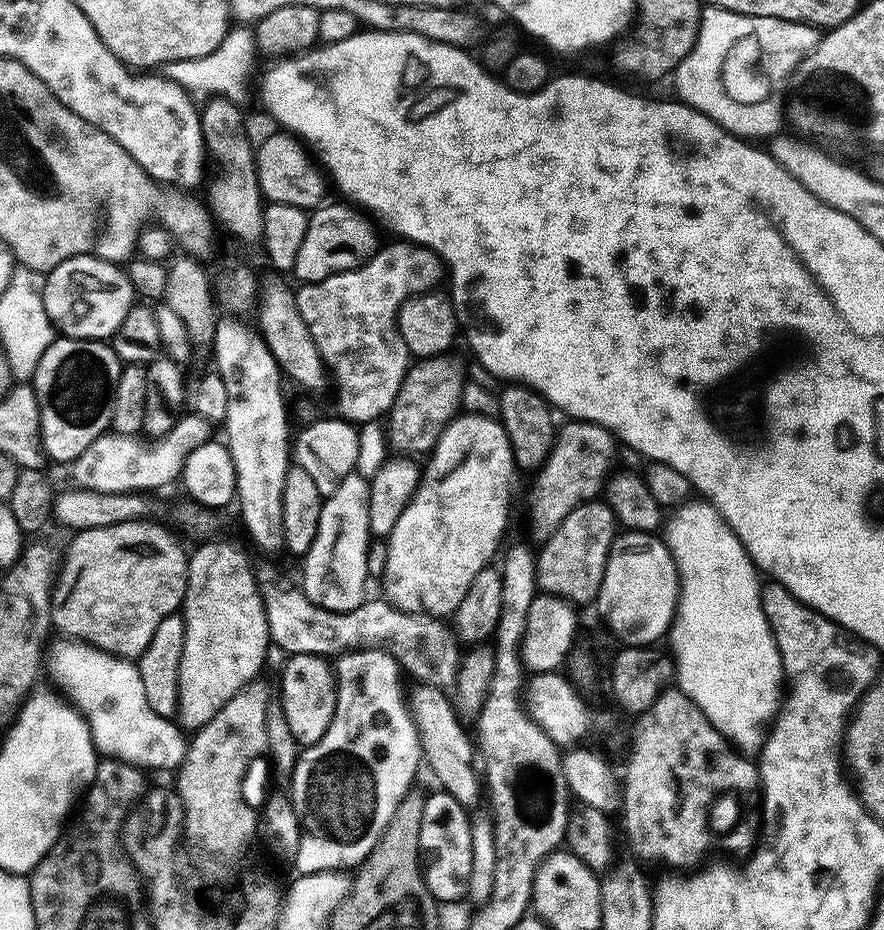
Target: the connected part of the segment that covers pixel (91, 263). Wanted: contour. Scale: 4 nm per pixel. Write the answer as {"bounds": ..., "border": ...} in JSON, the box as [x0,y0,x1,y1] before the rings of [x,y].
{"bounds":[44,256,134,341],"border":[[[75,256],[62,262],[57,268],[47,273],[44,282],[44,305],[46,314],[52,320],[52,327],[61,337],[74,340],[107,341],[122,326],[122,318],[126,318],[132,309],[134,293],[128,281],[128,273],[123,267],[110,260],[99,260],[96,256]]]}

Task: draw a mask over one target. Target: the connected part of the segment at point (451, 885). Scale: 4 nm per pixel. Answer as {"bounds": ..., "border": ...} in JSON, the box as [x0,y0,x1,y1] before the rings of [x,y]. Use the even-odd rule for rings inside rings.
{"bounds":[420,790,474,901],"border":[[[436,790],[426,797],[426,806],[422,806],[422,834],[420,835],[420,851],[422,853],[422,871],[426,886],[437,901],[461,900],[468,894],[468,879],[474,853],[471,850],[472,820],[469,809],[460,805],[448,792]]]}

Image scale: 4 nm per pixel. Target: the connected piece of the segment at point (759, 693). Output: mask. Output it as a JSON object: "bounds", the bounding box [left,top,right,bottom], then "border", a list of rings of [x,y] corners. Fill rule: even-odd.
{"bounds":[666,502,782,754],"border":[[[689,502],[684,504],[683,507],[675,509],[666,522],[666,532],[668,528],[666,543],[669,552],[672,554],[672,560],[676,564],[676,574],[680,577],[680,598],[676,605],[676,619],[672,621],[670,629],[670,637],[672,636],[672,648],[670,647],[670,652],[676,662],[676,680],[678,681],[678,687],[701,708],[706,714],[706,718],[710,718],[710,722],[728,741],[745,754],[756,754],[763,748],[766,733],[769,731],[770,725],[775,721],[782,707],[782,665],[780,663],[780,651],[776,648],[776,640],[772,636],[770,626],[766,622],[766,614],[762,610],[762,602],[760,601],[762,580],[759,580],[761,577],[758,575],[756,565],[752,563],[752,559],[748,556],[748,551],[744,549],[742,542],[734,534],[732,527],[720,517],[720,512],[716,507],[707,502],[696,503]]]}

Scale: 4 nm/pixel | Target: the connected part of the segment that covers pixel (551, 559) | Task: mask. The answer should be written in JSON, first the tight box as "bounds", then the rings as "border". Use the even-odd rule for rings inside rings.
{"bounds":[536,499,618,605],"border":[[[599,499],[579,504],[552,535],[543,541],[544,549],[539,549],[536,558],[536,583],[541,593],[549,596],[561,596],[573,605],[588,604],[600,595],[602,578],[606,570],[612,541],[618,535],[616,515],[607,502]]]}

